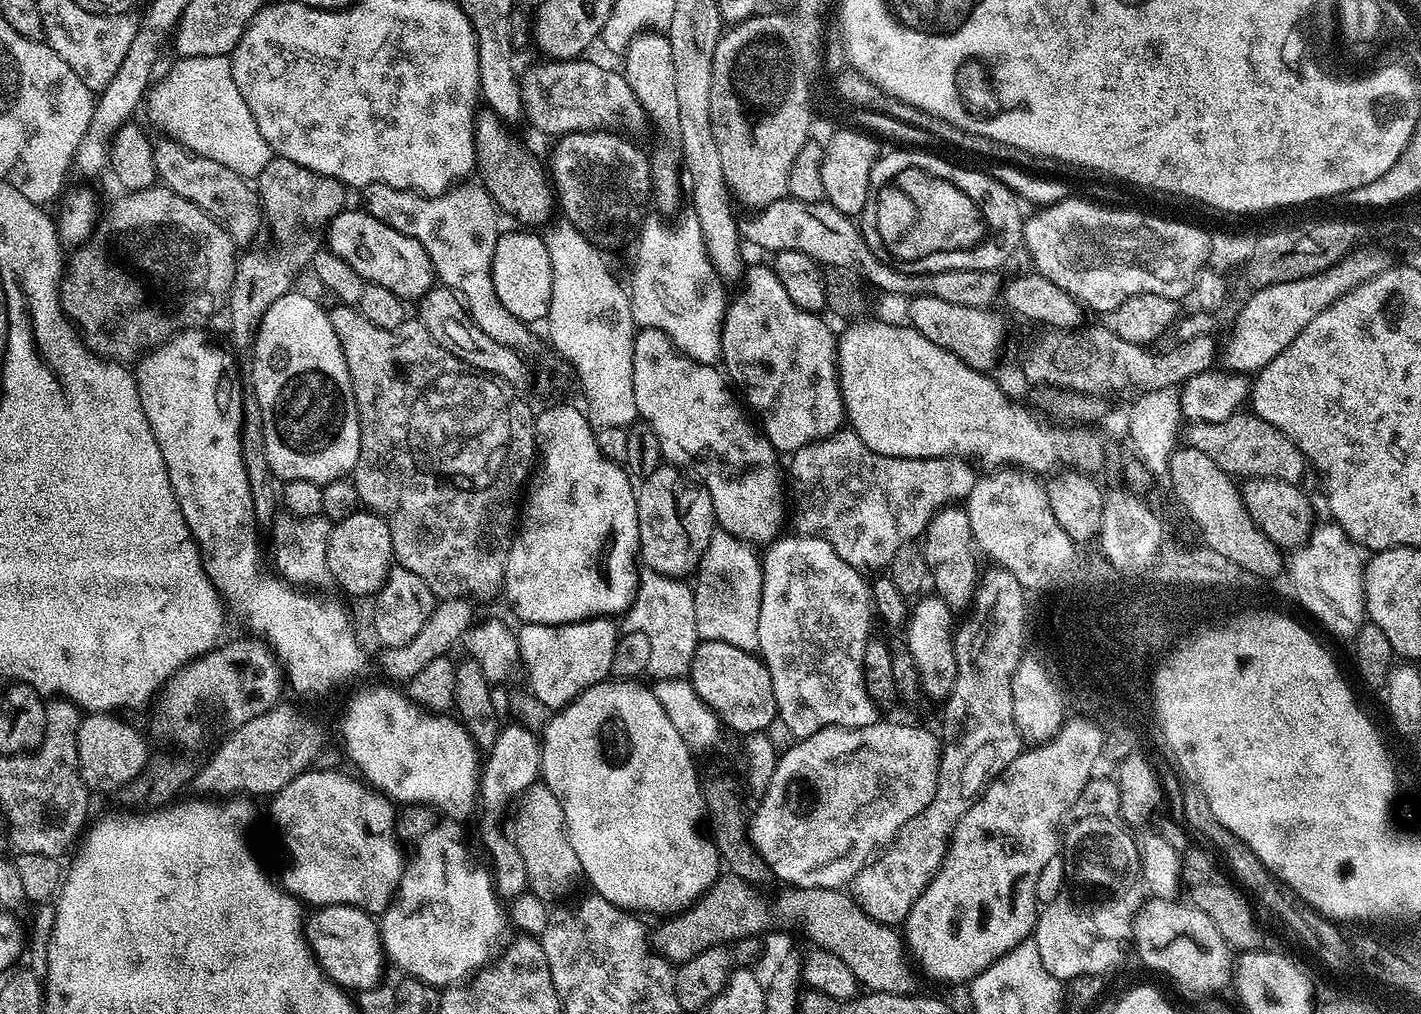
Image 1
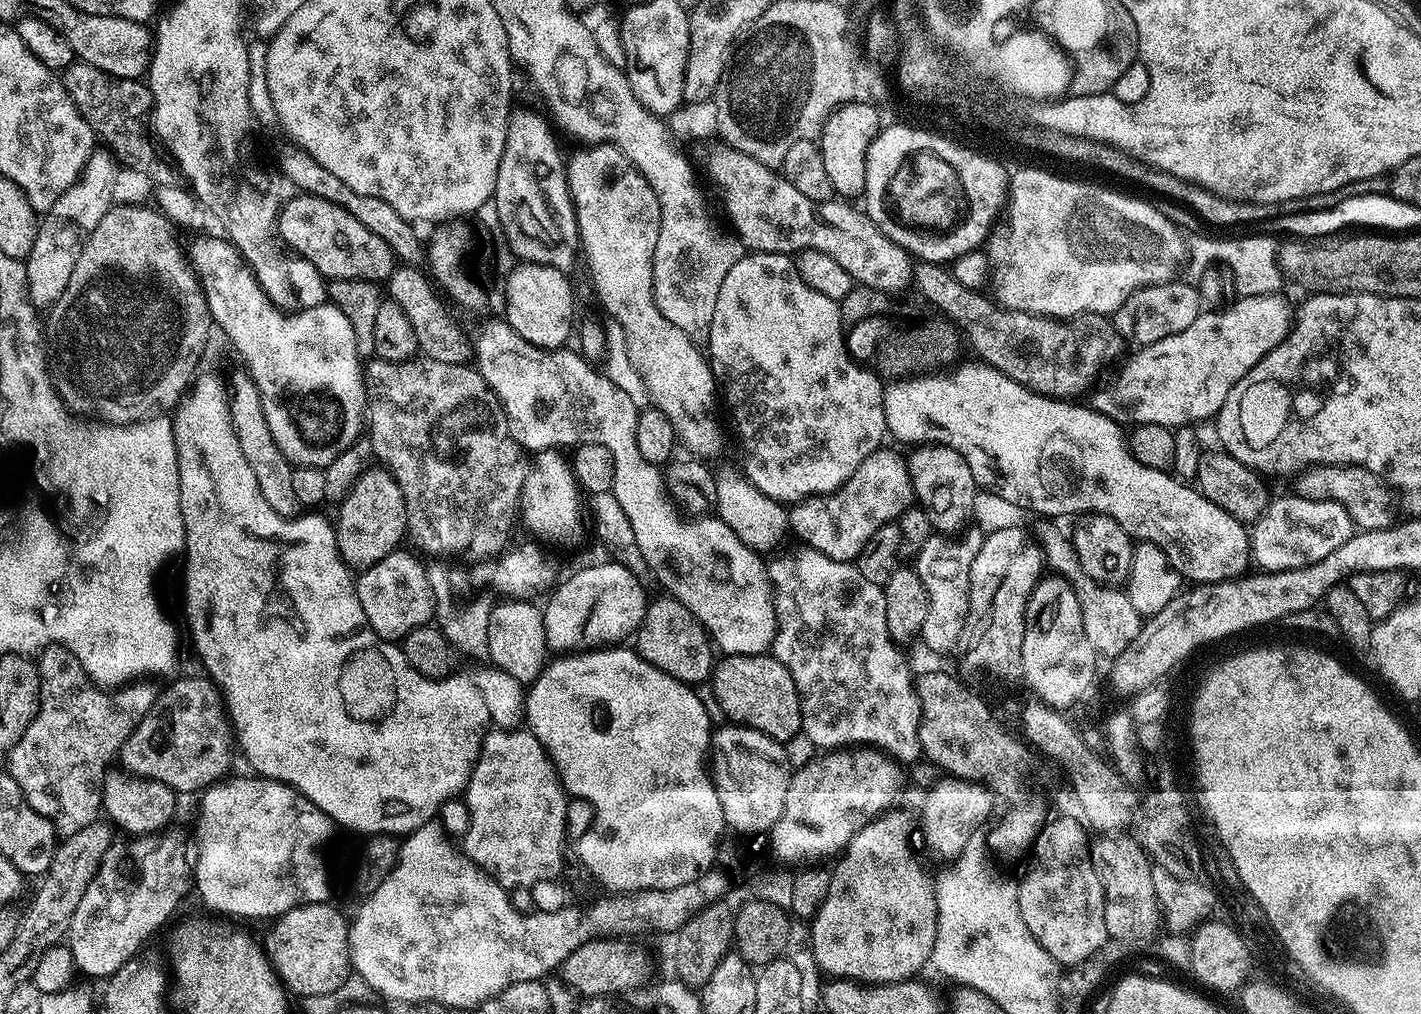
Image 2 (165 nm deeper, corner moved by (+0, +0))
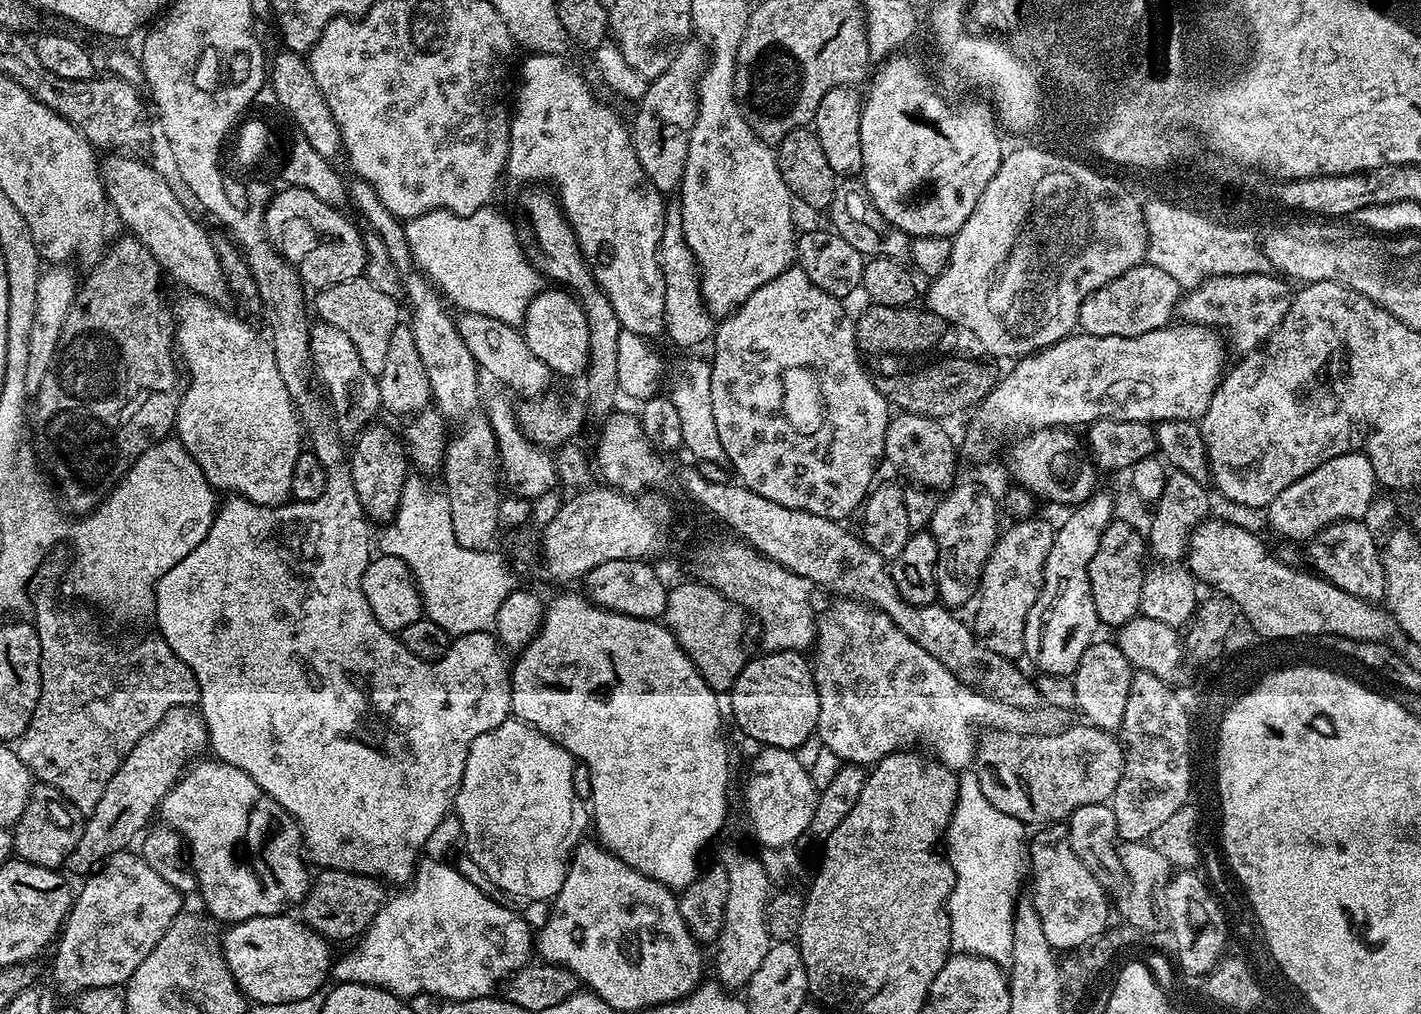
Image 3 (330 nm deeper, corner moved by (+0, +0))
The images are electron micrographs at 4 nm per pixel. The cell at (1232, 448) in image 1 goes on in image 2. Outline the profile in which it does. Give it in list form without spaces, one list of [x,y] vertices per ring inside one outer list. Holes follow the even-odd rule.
[[[1313,464],[1305,467],[1299,475],[1301,476],[1297,478],[1294,488],[1295,495],[1318,502],[1338,502],[1346,510],[1346,514],[1350,514],[1353,525],[1365,532],[1392,527],[1393,491],[1369,468],[1357,464]]]

